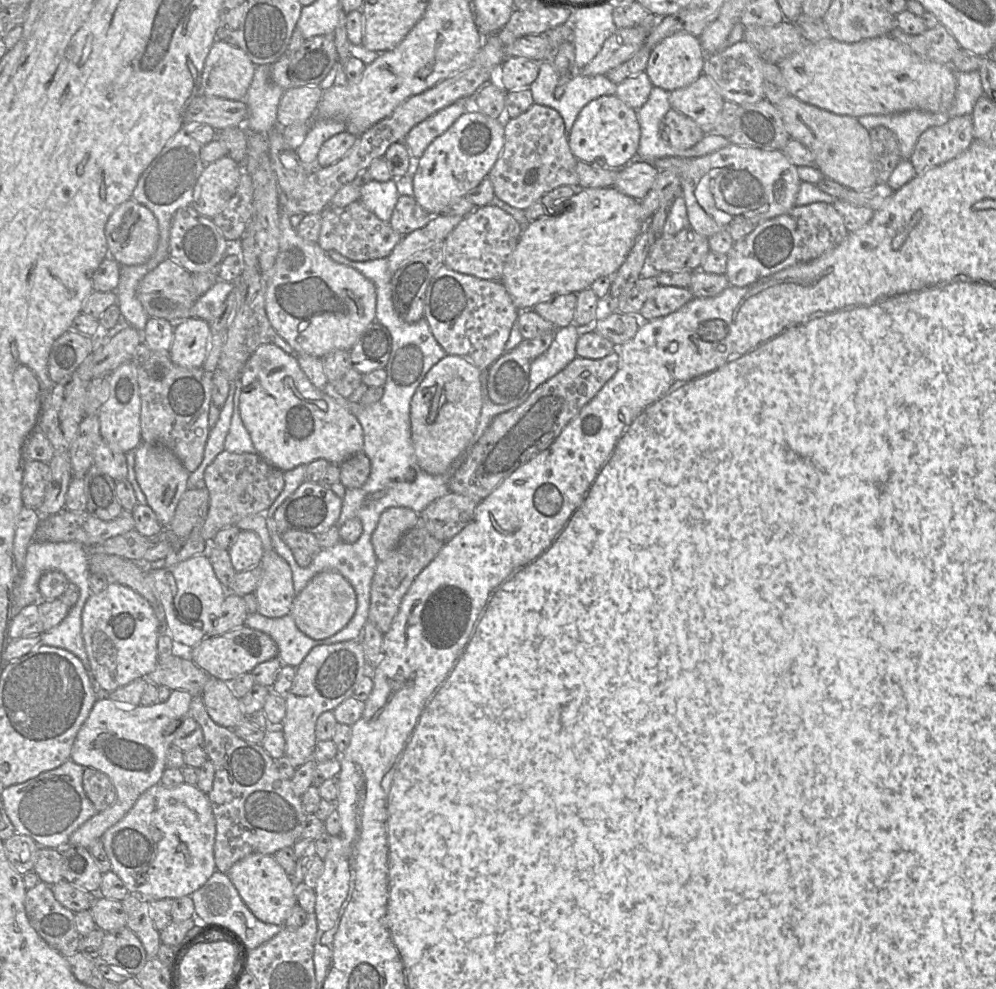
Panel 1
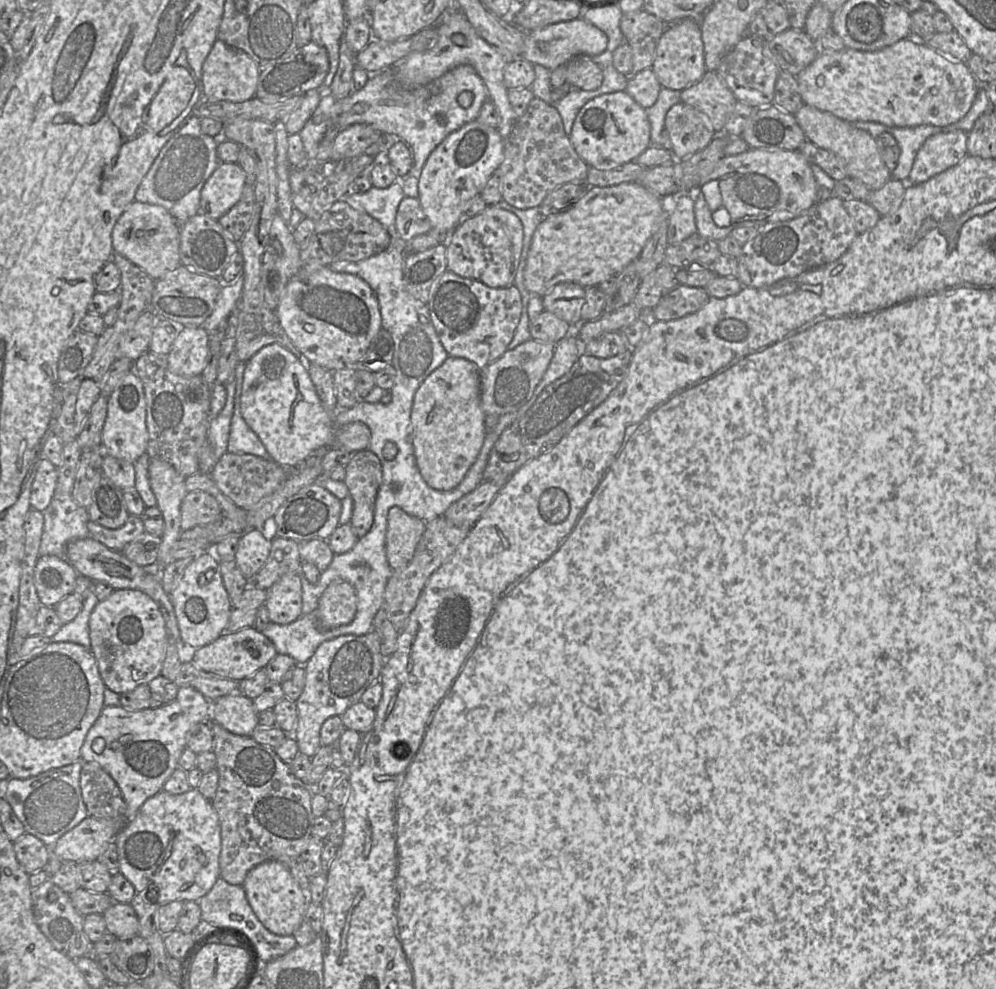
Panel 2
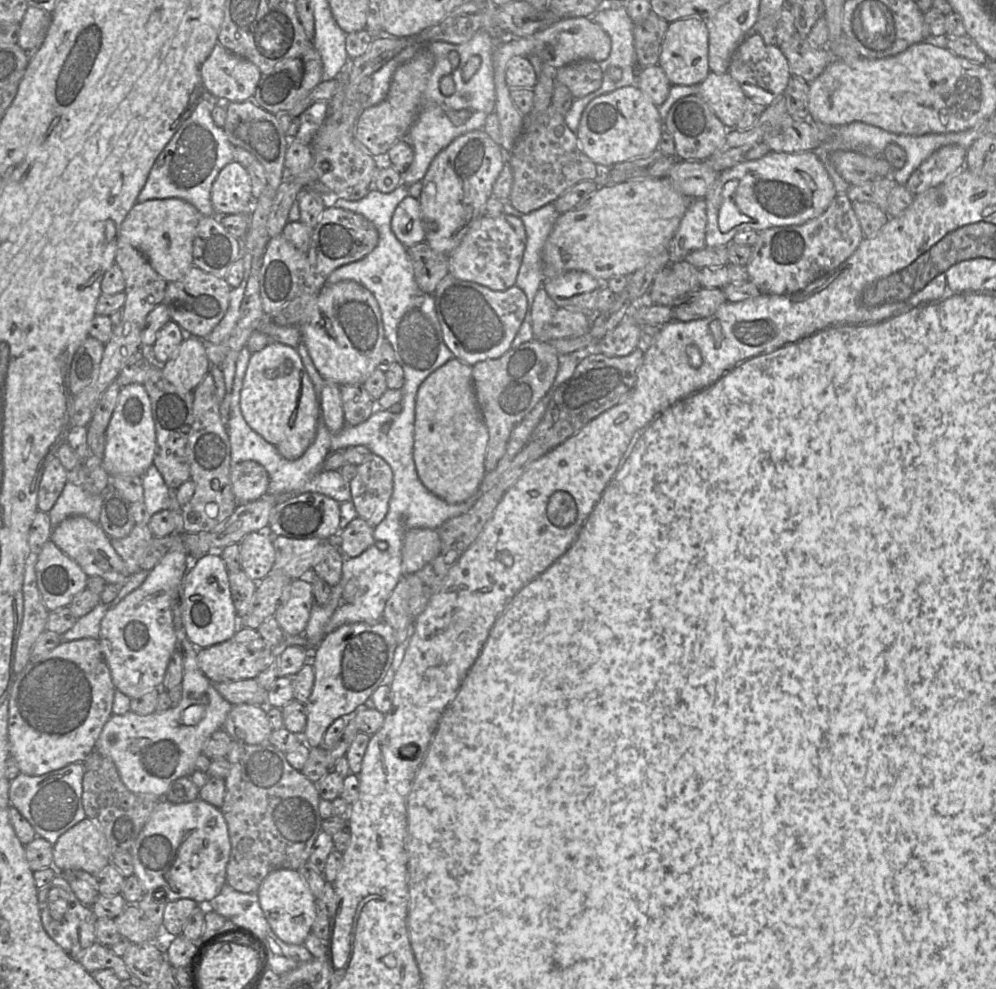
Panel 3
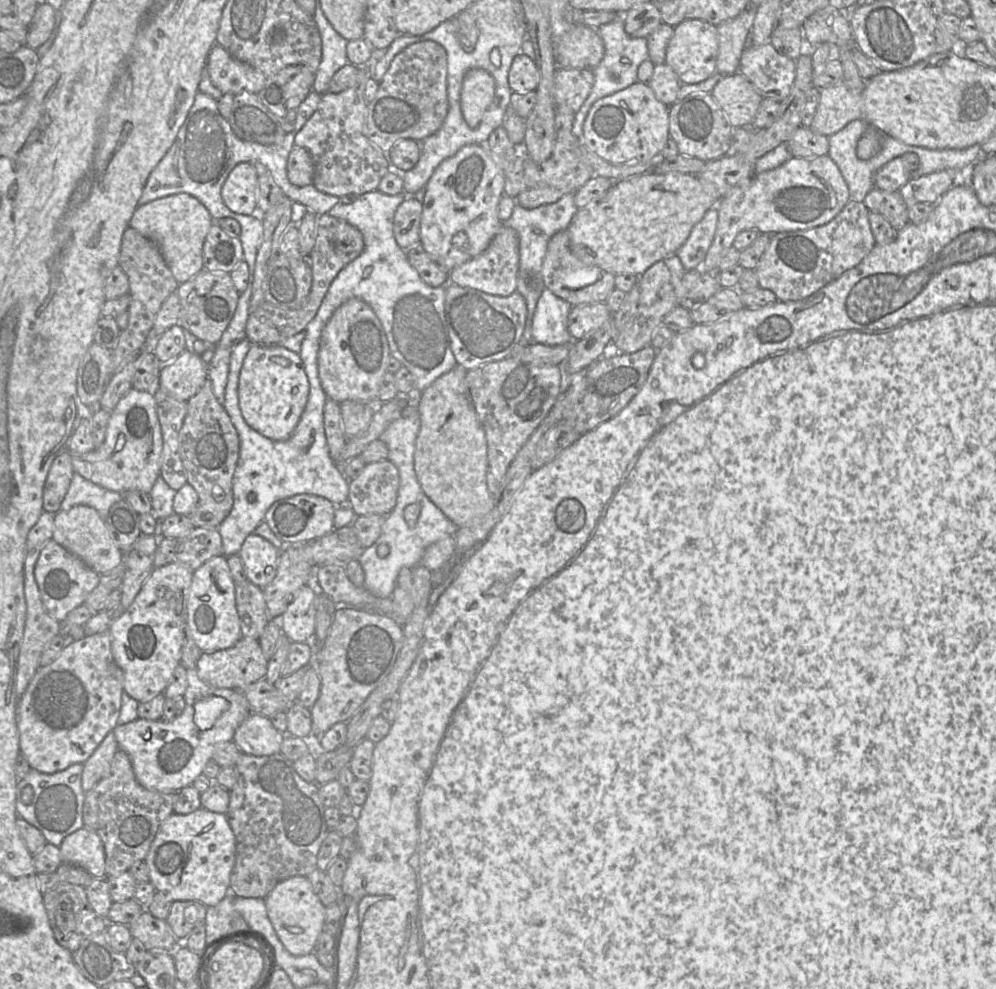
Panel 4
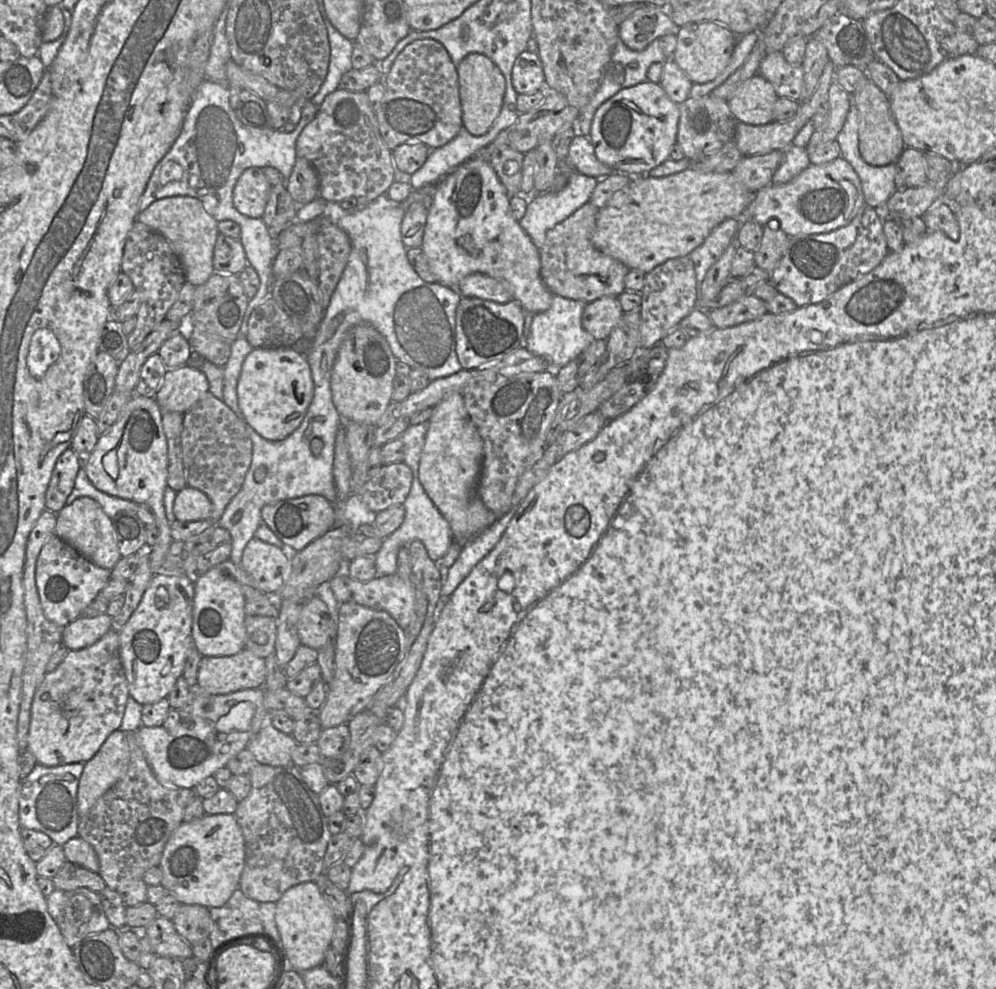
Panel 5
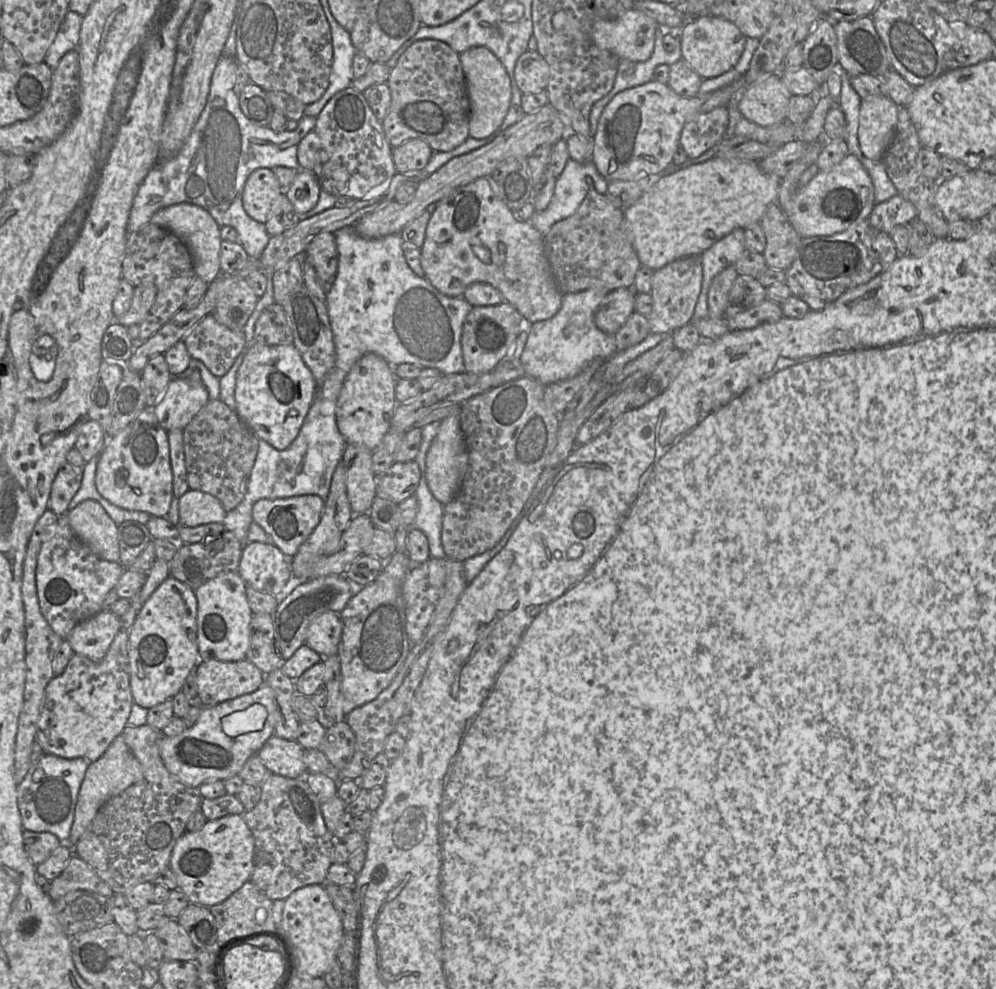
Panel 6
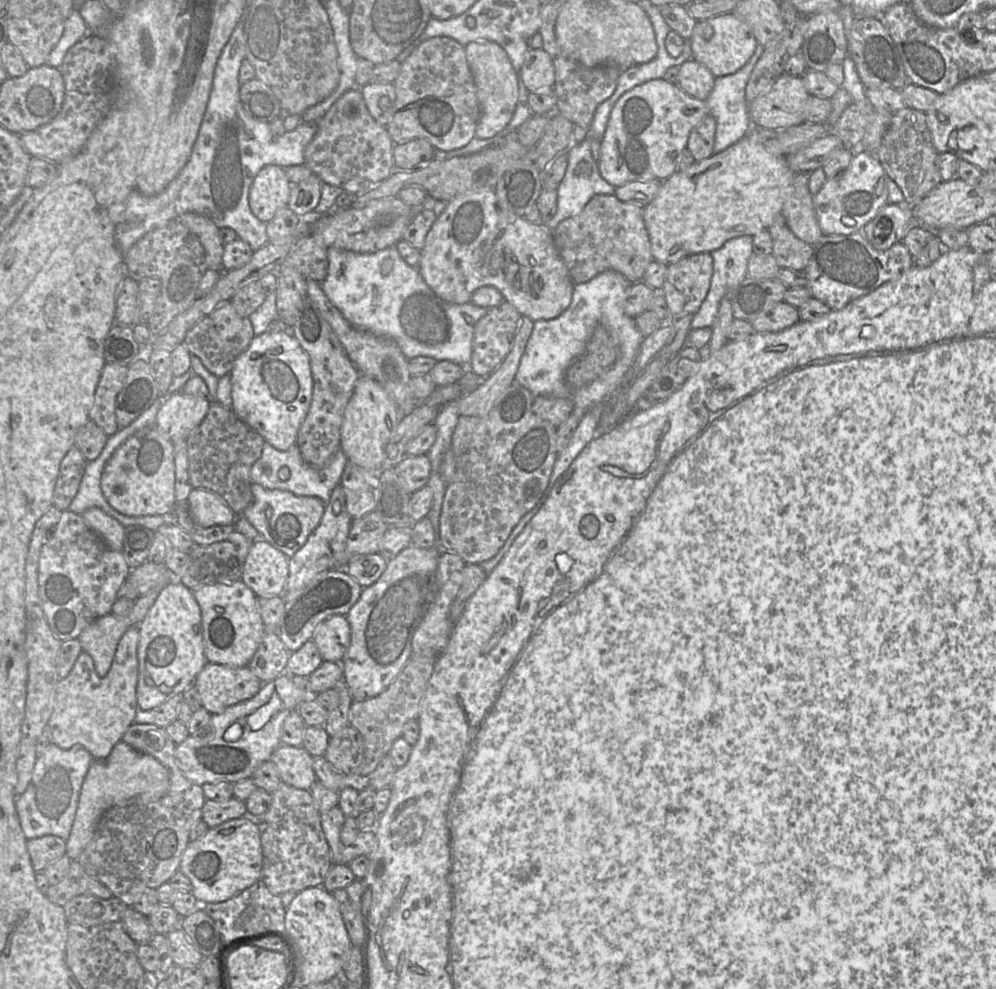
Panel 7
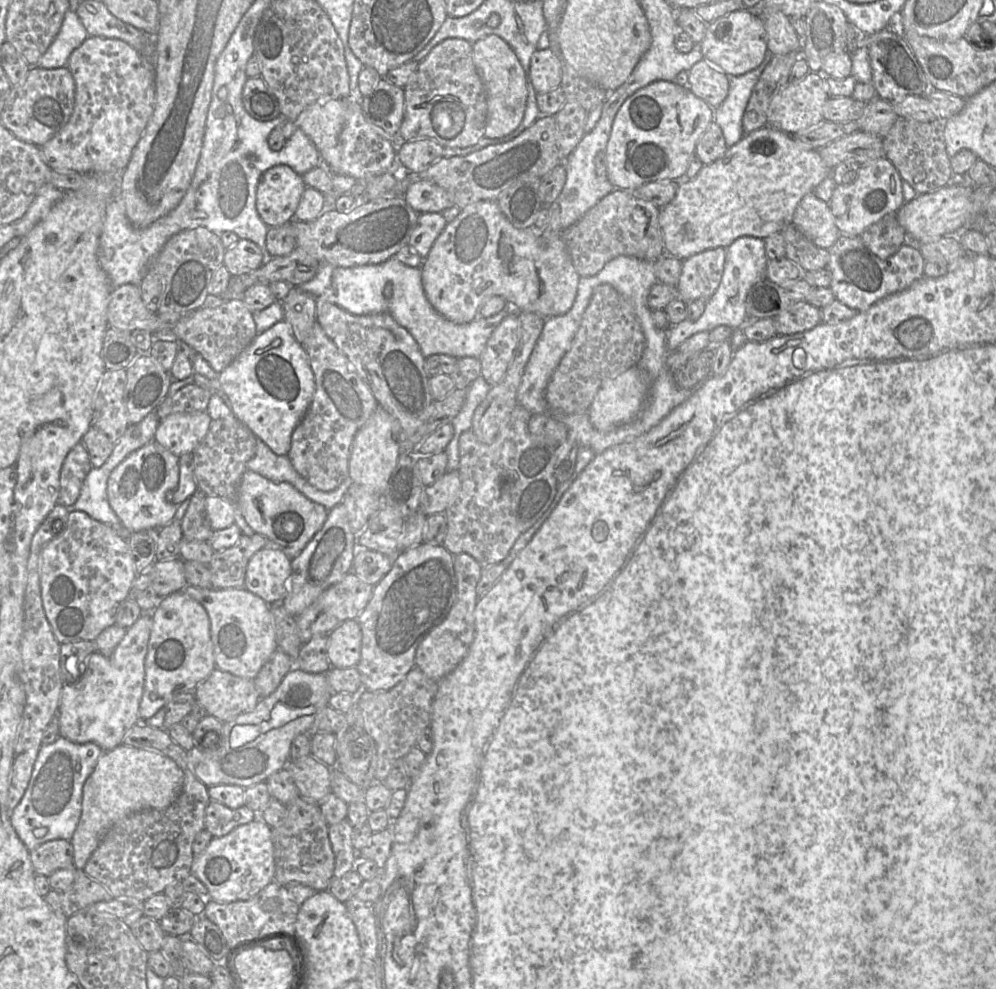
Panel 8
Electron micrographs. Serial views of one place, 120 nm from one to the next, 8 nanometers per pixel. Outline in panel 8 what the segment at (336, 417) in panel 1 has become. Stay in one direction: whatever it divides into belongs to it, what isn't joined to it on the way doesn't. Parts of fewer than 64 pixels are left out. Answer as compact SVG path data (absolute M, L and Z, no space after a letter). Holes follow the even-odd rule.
M282 320L265 332L257 335L253 342L215 379L208 379L194 373L194 383L209 390L211 394L222 393L228 400L232 414L270 450L278 456L285 456L291 447L292 433L305 416L315 392L314 374L309 357L295 337L289 324Z

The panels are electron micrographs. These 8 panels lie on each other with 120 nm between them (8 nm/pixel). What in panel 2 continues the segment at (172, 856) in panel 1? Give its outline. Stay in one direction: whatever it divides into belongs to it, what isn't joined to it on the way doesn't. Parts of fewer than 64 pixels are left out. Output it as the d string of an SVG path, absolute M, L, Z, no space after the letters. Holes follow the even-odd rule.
M197 788L182 794L170 794L163 790L148 798L137 814L117 833L114 840L119 871L134 886L136 894L159 905L175 900L198 901L206 895L220 877L221 826L218 814L210 800Z

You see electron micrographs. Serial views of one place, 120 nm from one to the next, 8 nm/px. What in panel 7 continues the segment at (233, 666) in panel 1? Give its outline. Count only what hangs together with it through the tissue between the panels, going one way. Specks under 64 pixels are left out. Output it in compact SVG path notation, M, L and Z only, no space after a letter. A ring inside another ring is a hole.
M207 662L197 675L194 686L203 708L213 715L251 699L262 688L262 683L247 666L230 667Z

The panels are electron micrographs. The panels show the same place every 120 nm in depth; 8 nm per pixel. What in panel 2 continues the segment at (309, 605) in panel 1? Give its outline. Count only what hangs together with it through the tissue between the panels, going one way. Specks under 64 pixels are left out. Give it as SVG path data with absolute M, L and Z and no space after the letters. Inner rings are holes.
M333 581L322 593L315 610L318 629L328 631L351 623L356 609L355 588L347 581Z

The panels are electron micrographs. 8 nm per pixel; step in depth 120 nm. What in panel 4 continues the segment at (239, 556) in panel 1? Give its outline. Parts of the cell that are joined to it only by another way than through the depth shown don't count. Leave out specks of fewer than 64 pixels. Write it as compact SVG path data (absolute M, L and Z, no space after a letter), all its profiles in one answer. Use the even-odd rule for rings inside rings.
M255 532L247 536L239 555L249 581L261 589L269 585L277 575L280 553L270 541Z

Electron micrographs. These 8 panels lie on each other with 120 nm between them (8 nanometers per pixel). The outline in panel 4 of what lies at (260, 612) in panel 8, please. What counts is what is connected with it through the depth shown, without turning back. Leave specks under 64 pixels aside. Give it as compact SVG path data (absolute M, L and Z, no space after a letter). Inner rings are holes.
M224 555L212 557L193 571L188 600L188 623L192 637L202 652L230 648L243 637L236 607L235 585Z

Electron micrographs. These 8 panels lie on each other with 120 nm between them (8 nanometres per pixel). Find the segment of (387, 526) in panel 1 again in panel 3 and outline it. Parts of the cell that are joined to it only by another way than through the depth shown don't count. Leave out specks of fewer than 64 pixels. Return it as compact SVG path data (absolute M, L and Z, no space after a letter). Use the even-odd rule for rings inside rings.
M413 528L405 532L402 546L402 572L413 574L432 561L440 552L437 530Z

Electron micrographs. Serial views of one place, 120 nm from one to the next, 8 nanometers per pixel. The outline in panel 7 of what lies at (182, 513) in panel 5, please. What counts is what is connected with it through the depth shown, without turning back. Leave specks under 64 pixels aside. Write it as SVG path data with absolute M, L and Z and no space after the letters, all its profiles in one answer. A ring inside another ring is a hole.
M192 489L187 499L197 527L234 525L236 514L217 495L202 489Z

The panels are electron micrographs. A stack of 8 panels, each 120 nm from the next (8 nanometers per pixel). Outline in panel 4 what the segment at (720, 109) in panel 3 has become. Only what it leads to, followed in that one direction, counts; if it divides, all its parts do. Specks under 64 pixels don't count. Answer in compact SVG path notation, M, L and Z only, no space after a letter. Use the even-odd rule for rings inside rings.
M741 73L723 76L711 91L731 126L750 127L763 97Z

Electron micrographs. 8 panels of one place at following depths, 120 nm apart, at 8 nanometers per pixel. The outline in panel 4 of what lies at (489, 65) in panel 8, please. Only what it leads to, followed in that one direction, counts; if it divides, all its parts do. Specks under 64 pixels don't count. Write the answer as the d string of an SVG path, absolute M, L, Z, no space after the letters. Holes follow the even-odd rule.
M481 68L469 70L463 79L461 89L461 111L470 128L477 128L484 113L493 101L495 80Z

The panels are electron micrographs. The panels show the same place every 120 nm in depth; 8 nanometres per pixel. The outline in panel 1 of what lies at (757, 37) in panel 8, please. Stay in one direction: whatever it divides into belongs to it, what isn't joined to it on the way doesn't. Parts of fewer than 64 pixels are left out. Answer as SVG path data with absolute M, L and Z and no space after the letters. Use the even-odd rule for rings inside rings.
M680 31L664 38L652 48L645 72L653 86L672 92L698 79L703 74L705 59L699 37Z

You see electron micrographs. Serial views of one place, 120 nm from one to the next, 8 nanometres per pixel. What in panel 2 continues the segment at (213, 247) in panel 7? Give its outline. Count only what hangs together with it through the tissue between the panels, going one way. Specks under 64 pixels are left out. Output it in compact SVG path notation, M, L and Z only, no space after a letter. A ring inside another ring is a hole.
M133 201L112 230L114 253L119 253L144 270L153 280L162 278L181 264L180 227L162 206Z

